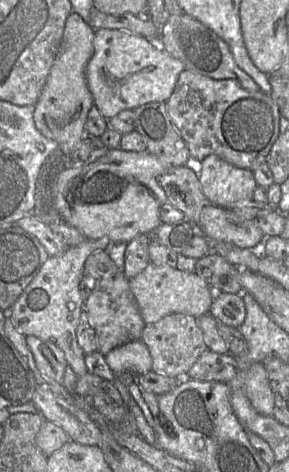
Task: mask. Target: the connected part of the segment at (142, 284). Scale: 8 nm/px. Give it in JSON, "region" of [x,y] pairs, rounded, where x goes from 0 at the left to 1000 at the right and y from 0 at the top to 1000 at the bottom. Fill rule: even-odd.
{"region":[[[519,555],[488,578],[446,593],[446,604],[505,689],[602,663],[682,674],[723,665],[737,642],[727,606],[678,576],[637,576],[581,561]]]}

